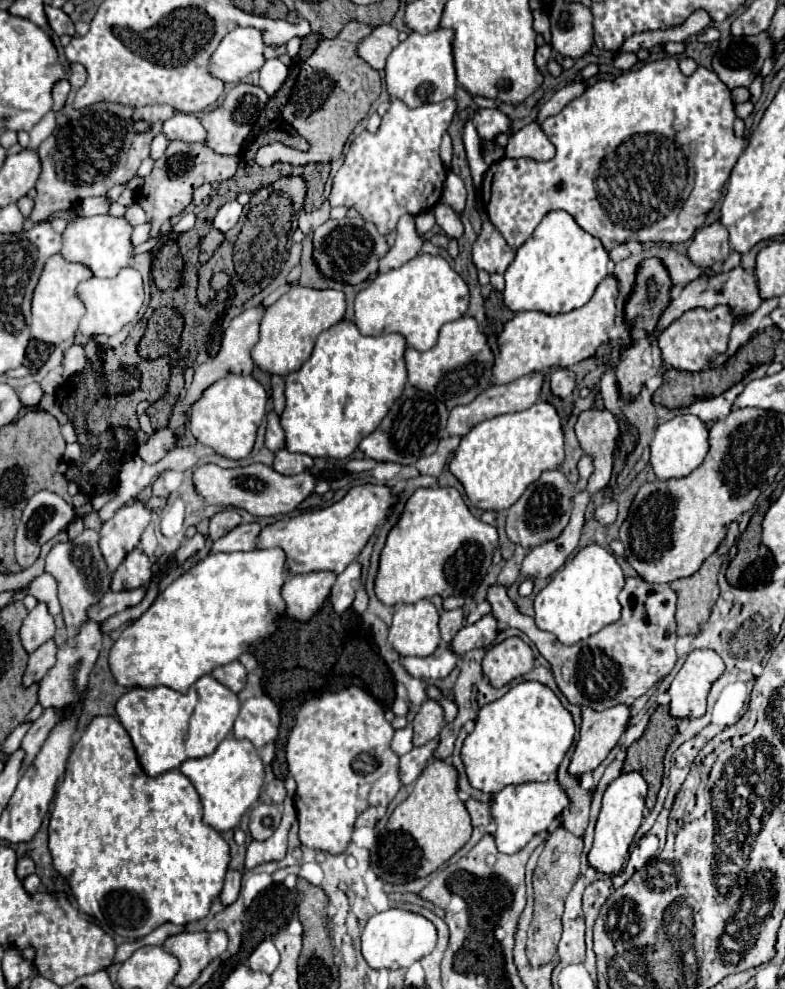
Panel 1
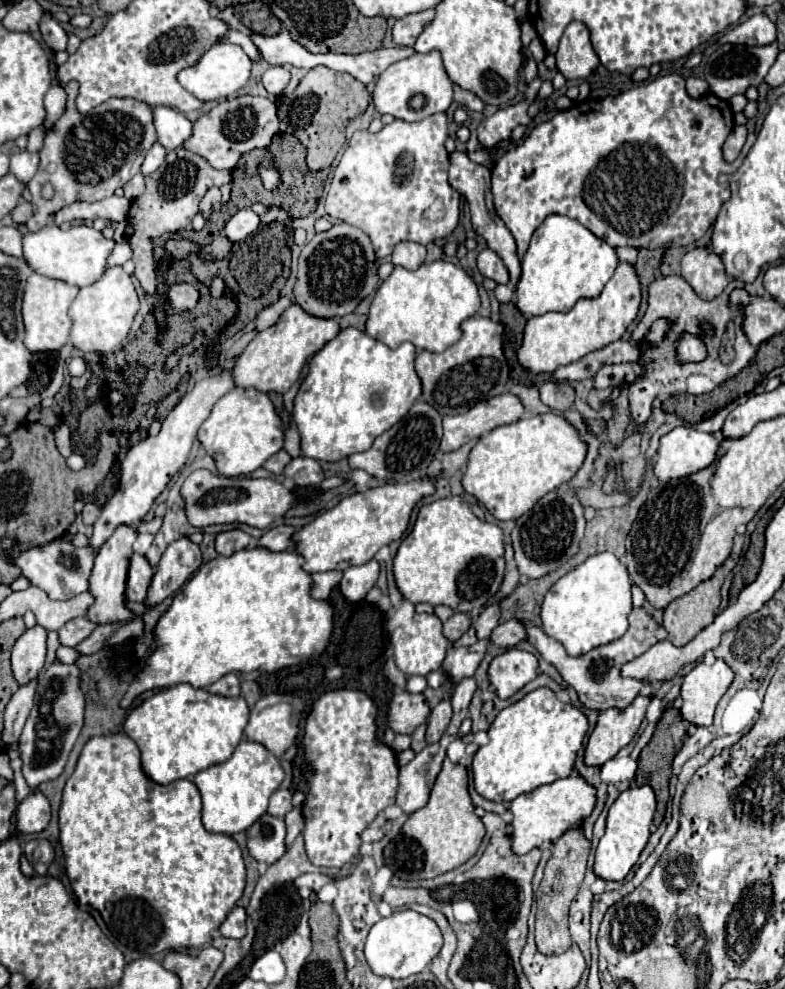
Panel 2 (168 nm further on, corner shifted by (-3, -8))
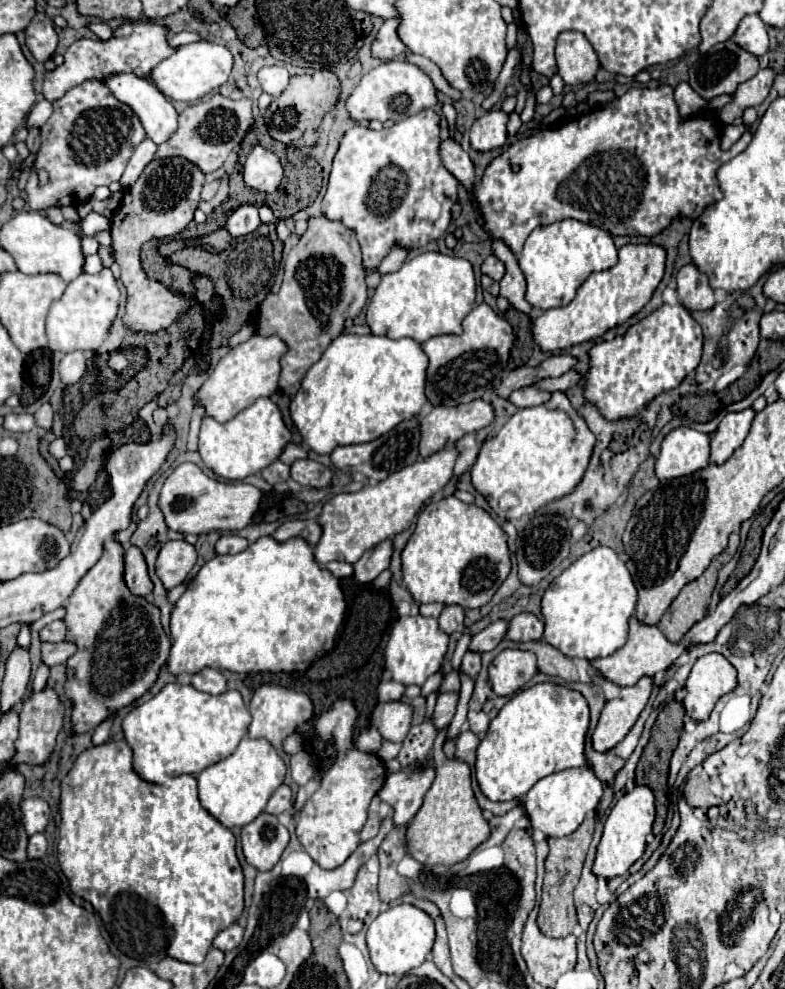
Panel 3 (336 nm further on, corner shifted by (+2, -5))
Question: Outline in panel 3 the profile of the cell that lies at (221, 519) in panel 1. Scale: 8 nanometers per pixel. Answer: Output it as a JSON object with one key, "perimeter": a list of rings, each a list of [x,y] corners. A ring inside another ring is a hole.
{"perimeter":[[[225,534],[217,540],[215,544],[215,552],[217,554],[237,554],[241,550],[245,550],[249,546],[249,542],[237,534]]]}

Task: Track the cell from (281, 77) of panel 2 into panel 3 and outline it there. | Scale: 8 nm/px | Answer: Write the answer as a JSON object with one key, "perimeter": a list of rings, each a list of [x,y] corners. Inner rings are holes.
{"perimeter":[[[263,66],[257,78],[265,92],[269,92],[271,96],[279,96],[287,88],[291,74],[285,66]]]}

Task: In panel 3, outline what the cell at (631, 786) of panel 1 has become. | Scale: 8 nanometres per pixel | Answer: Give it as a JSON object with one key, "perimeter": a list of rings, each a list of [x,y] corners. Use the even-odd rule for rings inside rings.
{"perimeter":[[[635,786],[631,792],[623,794],[605,820],[605,830],[599,840],[597,856],[593,862],[593,874],[605,880],[625,874],[629,866],[643,856],[645,838],[651,832],[653,820],[655,820],[655,796],[647,786]]]}

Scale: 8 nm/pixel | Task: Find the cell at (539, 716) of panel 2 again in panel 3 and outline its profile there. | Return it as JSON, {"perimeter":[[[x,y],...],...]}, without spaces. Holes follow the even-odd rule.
{"perimeter":[[[535,684],[517,692],[491,726],[477,748],[475,776],[489,800],[517,800],[541,778],[585,766],[585,734],[589,730],[589,706],[579,692],[557,684]]]}

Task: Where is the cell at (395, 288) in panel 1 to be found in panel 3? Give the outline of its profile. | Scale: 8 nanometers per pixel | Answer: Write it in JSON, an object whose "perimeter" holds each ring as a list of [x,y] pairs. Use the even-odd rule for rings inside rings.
{"perimeter":[[[423,252],[407,260],[397,272],[385,274],[375,288],[369,308],[367,326],[371,334],[387,338],[413,338],[425,342],[439,334],[461,334],[461,320],[475,304],[475,276],[465,258],[445,256],[439,252]]]}

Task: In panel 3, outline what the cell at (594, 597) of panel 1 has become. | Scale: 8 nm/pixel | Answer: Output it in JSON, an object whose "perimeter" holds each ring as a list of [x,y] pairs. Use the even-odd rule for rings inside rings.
{"perimeter":[[[605,546],[575,560],[551,582],[541,600],[545,638],[569,658],[595,660],[613,654],[627,640],[627,620],[635,612],[637,588],[625,562]]]}

